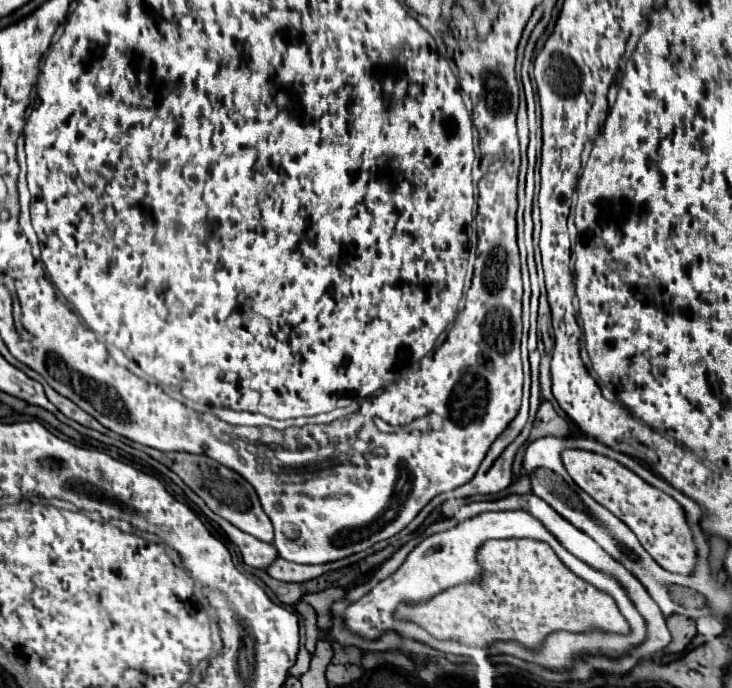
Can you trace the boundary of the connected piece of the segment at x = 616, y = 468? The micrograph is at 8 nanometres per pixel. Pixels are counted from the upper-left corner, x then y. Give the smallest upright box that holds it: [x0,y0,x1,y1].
[563,449,695,573]

